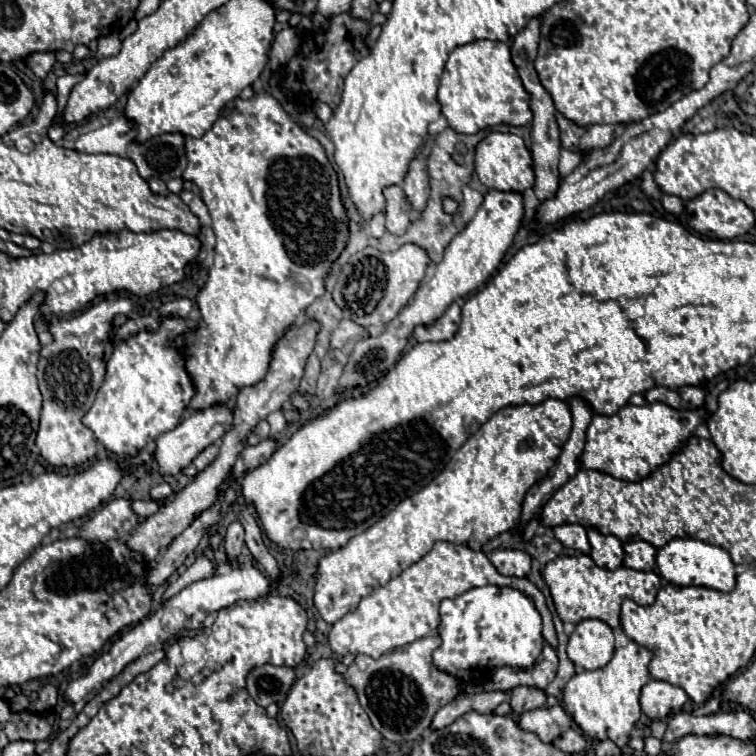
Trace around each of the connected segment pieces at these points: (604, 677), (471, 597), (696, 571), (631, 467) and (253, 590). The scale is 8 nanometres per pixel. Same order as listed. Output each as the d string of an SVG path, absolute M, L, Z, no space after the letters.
M629 642L625 648L615 650L611 662L599 670L585 670L575 674L563 690L563 708L573 718L573 722L583 730L583 734L597 740L621 740L621 736L629 736L637 720L641 718L639 692L651 680L649 666L651 652L635 642Z
M471 588L455 600L443 600L439 614L441 622L437 632L441 646L433 652L433 664L461 684L479 684L491 670L503 668L505 664L511 668L531 668L543 650L541 616L535 604L515 588Z
M675 538L657 550L657 570L659 574L677 586L705 586L719 592L731 592L735 588L735 564L727 550L695 540L695 538Z
M627 404L613 416L595 414L587 432L585 446L579 456L581 468L605 472L619 480L635 482L665 464L671 458L671 452L679 452L679 444L693 436L695 428L705 420L703 410L673 410L667 404Z
M239 566L239 568L231 570L229 574L215 574L215 576L203 578L199 582L193 582L183 592L179 592L177 596L167 600L159 610L155 610L153 614L149 614L147 618L137 622L131 630L123 632L107 652L103 652L101 656L95 658L95 662L91 664L91 668L89 668L89 672L85 676L73 680L67 686L65 694L63 694L65 700L67 702L83 700L91 690L95 690L103 682L109 682L111 678L115 678L127 664L137 660L151 646L167 642L169 638L173 638L183 628L197 630L203 624L203 620L207 618L209 612L217 612L217 610L227 608L227 606L231 606L231 604L235 604L239 600L255 600L259 596L265 596L269 592L269 586L271 586L271 580L267 580L267 574L263 570L259 570L259 568L255 568L255 566Z

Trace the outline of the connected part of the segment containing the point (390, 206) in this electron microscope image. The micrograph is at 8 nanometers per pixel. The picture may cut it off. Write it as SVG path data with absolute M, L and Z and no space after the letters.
M401 186L385 188L383 194L387 198L387 208L385 208L387 231L385 231L385 234L401 238L411 224L411 206L407 204L407 198L403 196Z

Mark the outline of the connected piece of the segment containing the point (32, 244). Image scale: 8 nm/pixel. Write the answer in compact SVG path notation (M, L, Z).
M11 234L11 242L15 242L17 246L23 246L23 248L29 248L29 250L37 250L39 248L39 240L31 234Z

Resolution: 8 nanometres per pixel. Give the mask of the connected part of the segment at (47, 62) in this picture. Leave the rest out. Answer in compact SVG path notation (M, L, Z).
M33 52L27 58L27 66L35 72L35 76L45 78L47 72L51 70L51 66L55 64L55 54L53 52Z

